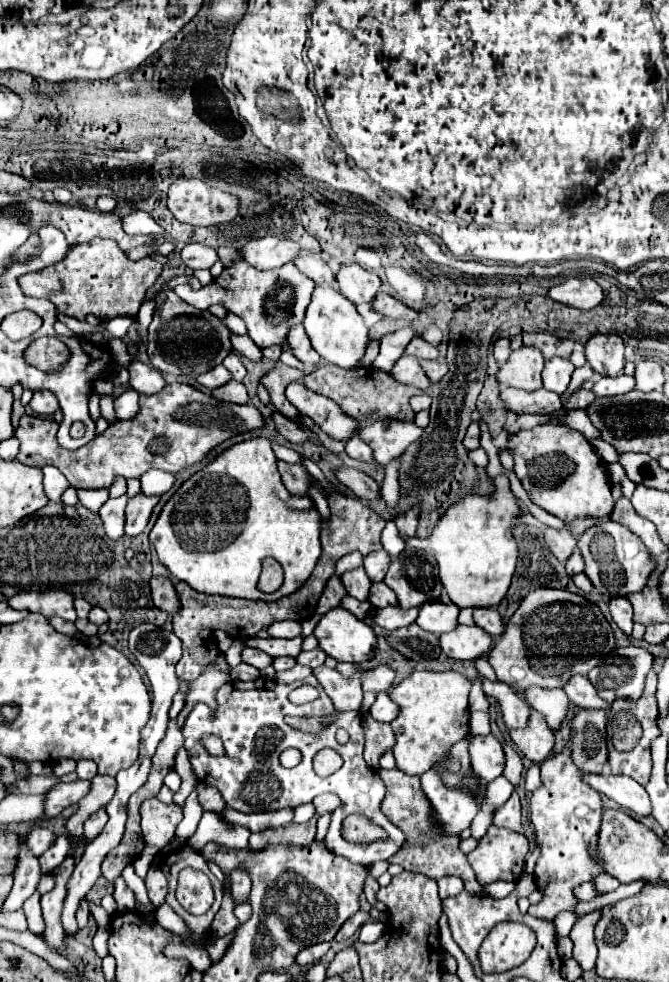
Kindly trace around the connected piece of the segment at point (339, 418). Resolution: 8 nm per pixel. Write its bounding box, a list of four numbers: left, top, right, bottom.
[285,383,357,441]

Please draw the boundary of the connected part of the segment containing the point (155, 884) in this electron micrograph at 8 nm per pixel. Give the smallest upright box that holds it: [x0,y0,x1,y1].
[145,867,167,907]

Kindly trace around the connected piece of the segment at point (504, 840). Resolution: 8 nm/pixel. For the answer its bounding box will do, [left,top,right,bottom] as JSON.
[469,825,527,885]

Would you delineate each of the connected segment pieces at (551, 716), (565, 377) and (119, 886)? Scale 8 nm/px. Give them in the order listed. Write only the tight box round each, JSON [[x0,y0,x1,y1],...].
[[523,686,569,729],[543,357,575,395],[113,877,135,911]]

